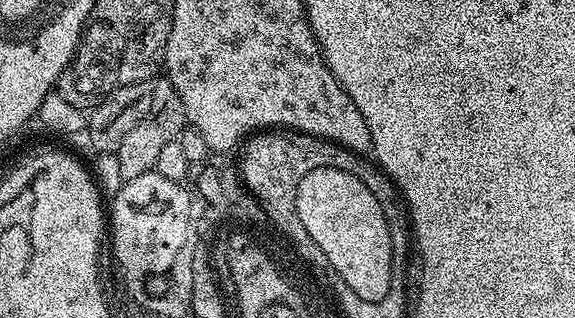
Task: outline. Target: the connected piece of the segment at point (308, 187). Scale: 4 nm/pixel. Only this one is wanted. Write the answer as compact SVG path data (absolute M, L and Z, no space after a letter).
M322 166L297 188L297 216L305 224L305 235L313 243L314 249L336 270L338 276L349 284L362 300L379 301L390 288L390 236L385 212L381 212L381 204L377 204L377 196L366 186L356 174L350 174L338 166Z

